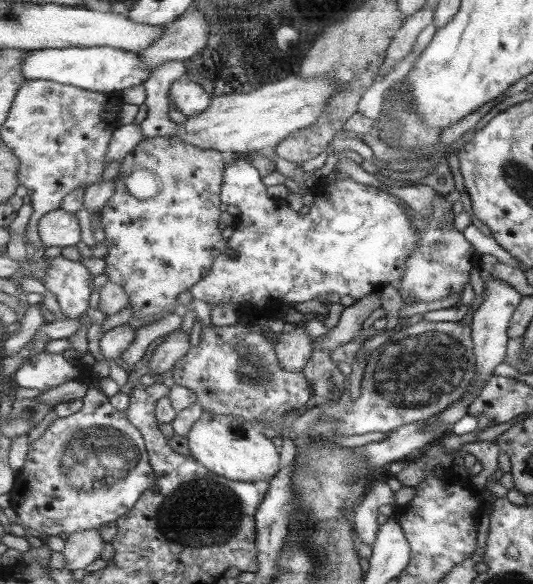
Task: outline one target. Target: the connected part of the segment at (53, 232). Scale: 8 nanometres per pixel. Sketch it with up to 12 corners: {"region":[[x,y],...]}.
{"region":[[60,208],[39,221],[42,246],[81,243],[76,213]]}

